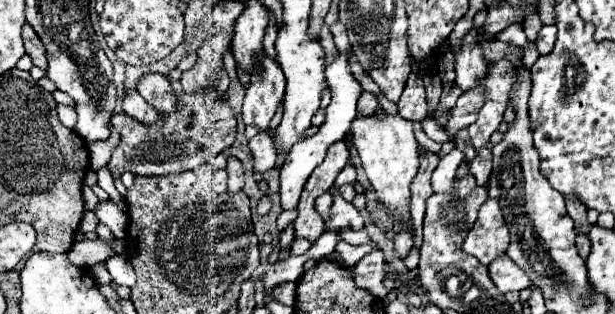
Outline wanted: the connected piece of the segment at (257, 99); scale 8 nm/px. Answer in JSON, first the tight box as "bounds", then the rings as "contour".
{"bounds":[242,57,286,131],"contour":[[[260,57],[262,73],[256,73],[246,91],[242,105],[242,119],[246,125],[254,125],[260,131],[268,131],[270,121],[284,97],[286,79],[282,69],[270,57]]]}

